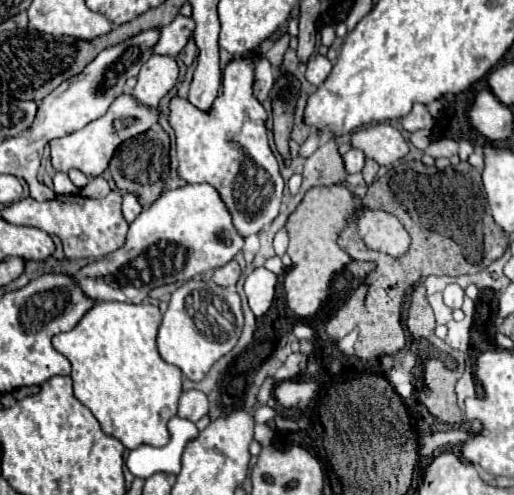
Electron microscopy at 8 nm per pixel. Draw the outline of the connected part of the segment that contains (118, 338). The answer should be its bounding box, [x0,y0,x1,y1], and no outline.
[53,302,183,450]

